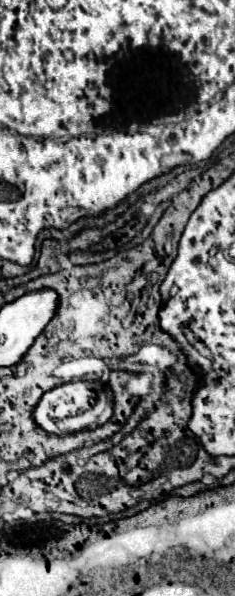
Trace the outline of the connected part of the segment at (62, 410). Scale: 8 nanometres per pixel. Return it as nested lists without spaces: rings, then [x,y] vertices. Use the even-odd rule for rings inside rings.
[[[71,381],[57,385],[43,393],[31,417],[45,433],[65,437],[67,417],[89,411],[97,401],[97,391],[89,387],[87,381]],[[60,425],[60,427],[58,427]]]

